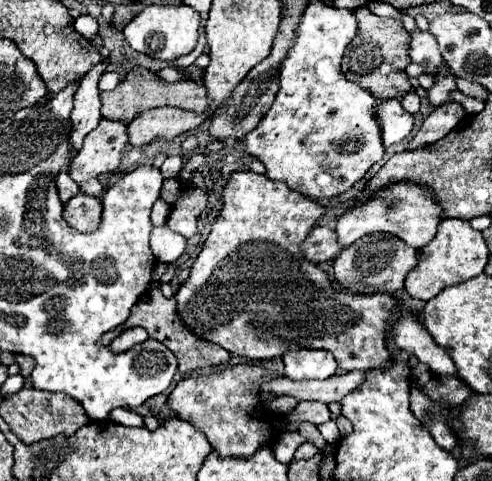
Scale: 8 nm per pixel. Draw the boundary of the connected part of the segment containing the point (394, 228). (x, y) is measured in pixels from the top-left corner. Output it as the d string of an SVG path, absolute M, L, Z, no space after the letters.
M392 184L378 196L366 200L360 210L346 212L344 218L338 220L334 232L340 246L350 246L356 238L362 238L372 232L388 232L404 240L408 246L420 250L428 240L432 240L432 234L436 234L436 226L440 224L440 220L440 208L436 206L436 200L426 188L412 184Z

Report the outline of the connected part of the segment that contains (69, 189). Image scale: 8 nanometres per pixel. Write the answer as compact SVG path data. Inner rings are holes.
M68 166L56 176L56 188L58 188L58 196L62 204L78 194L78 184L68 178Z

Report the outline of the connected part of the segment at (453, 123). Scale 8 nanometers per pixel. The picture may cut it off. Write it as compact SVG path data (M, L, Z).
M456 106L436 108L424 120L424 124L414 132L414 138L406 144L406 150L416 150L420 146L436 142L436 138L442 138L442 134L448 134L450 130L454 130L464 116L466 116L466 112L460 114L460 110L456 110Z

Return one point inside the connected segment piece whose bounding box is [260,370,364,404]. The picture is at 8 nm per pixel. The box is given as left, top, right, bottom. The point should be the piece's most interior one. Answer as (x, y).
(331, 390)

